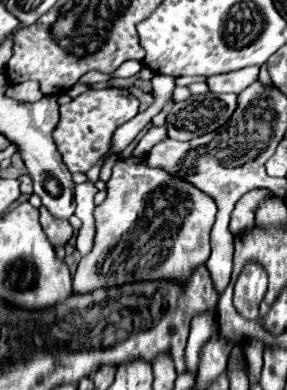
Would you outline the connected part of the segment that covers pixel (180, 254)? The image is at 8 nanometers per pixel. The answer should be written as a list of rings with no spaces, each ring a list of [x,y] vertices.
[[[119,159],[113,175],[107,181],[107,199],[95,207],[95,243],[91,253],[83,255],[73,275],[73,293],[91,293],[111,285],[153,279],[179,279],[187,281],[191,269],[209,259],[209,233],[215,223],[217,205],[211,197],[191,187],[187,181],[175,179],[159,169],[147,169],[145,159]]]

